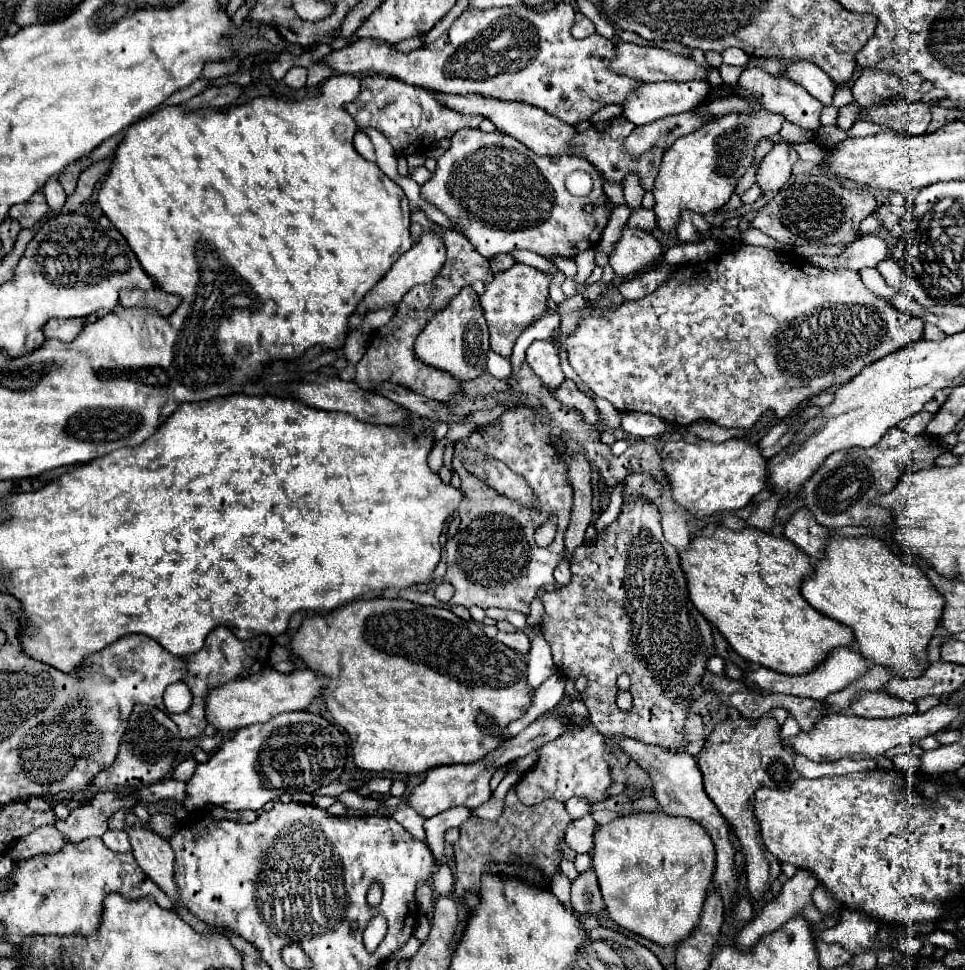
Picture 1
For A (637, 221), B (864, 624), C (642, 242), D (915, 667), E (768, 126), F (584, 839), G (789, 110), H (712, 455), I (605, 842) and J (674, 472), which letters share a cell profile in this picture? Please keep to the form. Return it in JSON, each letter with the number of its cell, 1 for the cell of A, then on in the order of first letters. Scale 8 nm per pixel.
{"A":1,"B":2,"C":3,"D":2,"E":4,"F":5,"G":6,"H":7,"I":8,"J":7}

